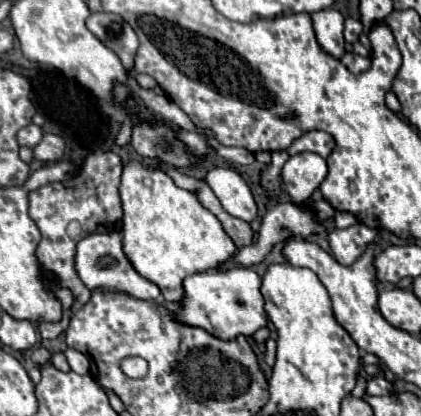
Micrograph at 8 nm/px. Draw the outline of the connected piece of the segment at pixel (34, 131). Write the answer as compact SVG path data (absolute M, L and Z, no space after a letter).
M35 123L27 125L25 129L21 129L21 131L17 133L17 141L19 141L21 145L35 147L35 145L37 145L41 139L43 139L43 129L41 129L39 125L35 125Z

